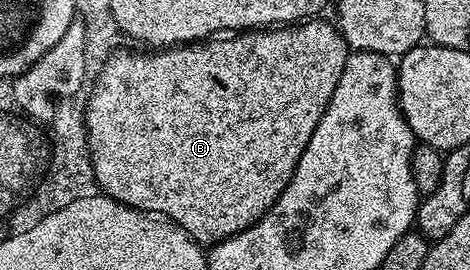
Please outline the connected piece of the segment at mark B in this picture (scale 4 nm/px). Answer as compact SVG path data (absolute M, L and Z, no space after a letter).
M308 19L292 24L290 27L268 27L266 29L257 29L254 31L243 31L238 35L223 35L218 39L204 39L196 41L194 44L177 45L174 47L156 48L154 51L141 51L145 53L130 53L123 47L116 48L107 61L101 65L94 80L99 84L99 89L95 89L95 101L91 101L91 149L95 149L95 169L99 172L99 181L103 181L105 191L115 201L120 201L122 205L128 205L134 209L143 209L146 213L160 213L162 217L168 217L171 221L176 221L182 229L187 232L194 241L198 241L204 247L216 245L219 241L224 241L227 237L236 237L241 231L245 231L254 221L259 221L267 210L273 207L273 203L285 191L297 163L301 159L301 151L309 147L309 138L313 131L317 131L317 123L321 123L321 115L333 95L333 90L337 87L337 79L341 79L341 71L345 71L345 59L349 52L349 46L343 34L339 32L334 24L323 19Z

